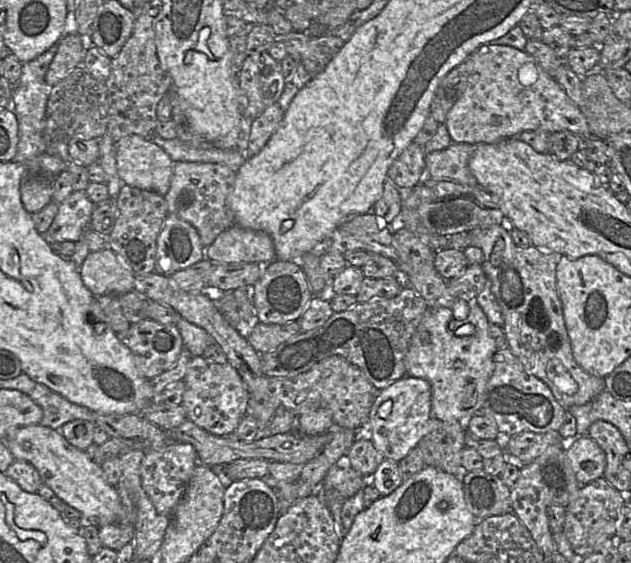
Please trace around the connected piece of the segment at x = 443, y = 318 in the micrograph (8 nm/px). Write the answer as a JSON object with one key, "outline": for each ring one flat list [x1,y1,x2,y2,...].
{"outline":[[476,300,467,301,467,323,475,327,471,336,458,337,449,330,449,322,453,318,452,308,428,308,423,315,416,332,412,336,408,352,405,357,406,375,425,379,431,385,431,417,441,421,458,421,463,428,465,422,481,412,487,382,494,370,493,356,497,350,493,339,489,336,489,322]]}

